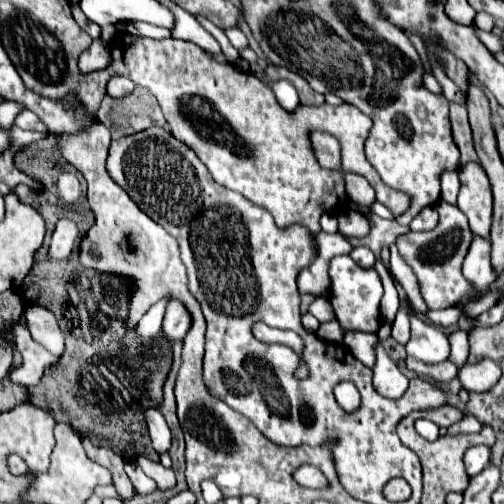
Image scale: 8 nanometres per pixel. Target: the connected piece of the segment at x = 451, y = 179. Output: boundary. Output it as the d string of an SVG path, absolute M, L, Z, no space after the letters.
M445 171L441 175L441 199L455 205L459 191L459 175L457 171Z

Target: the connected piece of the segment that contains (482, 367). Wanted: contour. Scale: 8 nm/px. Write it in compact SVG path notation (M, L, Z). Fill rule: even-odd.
M483 359L475 365L465 365L459 371L461 385L467 391L489 391L501 377L501 367L499 363L491 359Z

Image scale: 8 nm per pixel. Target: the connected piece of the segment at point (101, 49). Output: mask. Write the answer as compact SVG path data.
M101 38L93 40L89 49L85 50L78 59L81 73L87 74L107 67L111 61L111 50Z

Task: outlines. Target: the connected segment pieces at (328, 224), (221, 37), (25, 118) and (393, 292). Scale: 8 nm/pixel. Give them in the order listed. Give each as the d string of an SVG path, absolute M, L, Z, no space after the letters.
M324 213L320 219L321 229L327 233L336 233L338 231L337 216L331 213Z
M197 17L197 19L199 19L199 23L205 27L205 30L213 35L213 37L215 37L215 39L218 41L226 60L230 63L235 63L240 55L238 51L231 45L224 31L216 27L213 23L211 23L211 21L207 21L205 17Z
M23 111L21 115L17 115L15 125L21 129L29 129L29 131L39 131L39 133L49 133L47 125L43 125L43 121L33 113L33 111Z
M381 261L375 263L375 271L379 273L381 283L383 283L383 289L385 289L385 295L383 295L383 299L381 299L381 317L383 317L385 323L393 323L395 313L397 313L397 309L399 309L397 289L395 289L395 285L393 285L393 281L391 281L391 277L389 277L389 273L387 273L387 269L383 267Z

